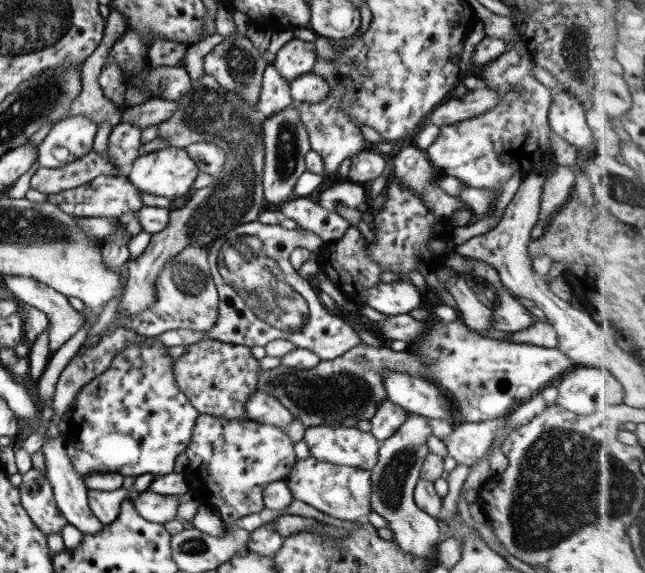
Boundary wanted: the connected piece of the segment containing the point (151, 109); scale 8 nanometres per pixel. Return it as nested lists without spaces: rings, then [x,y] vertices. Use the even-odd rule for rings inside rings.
[[[156,96],[147,101],[135,101],[130,107],[122,109],[122,123],[128,123],[144,130],[152,126],[158,126],[174,116],[178,108],[176,100],[166,100]]]

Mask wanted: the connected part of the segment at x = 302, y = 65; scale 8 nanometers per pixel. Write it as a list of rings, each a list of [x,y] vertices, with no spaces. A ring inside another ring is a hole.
[[[293,39],[278,50],[273,65],[280,76],[292,82],[313,69],[317,61],[316,56],[318,55],[313,42]]]

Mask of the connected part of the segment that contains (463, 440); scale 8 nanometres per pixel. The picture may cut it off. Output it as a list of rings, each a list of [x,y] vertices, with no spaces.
[[[506,417],[477,423],[454,424],[453,431],[442,438],[449,456],[454,458],[457,464],[468,468],[476,466],[486,457],[495,434]]]

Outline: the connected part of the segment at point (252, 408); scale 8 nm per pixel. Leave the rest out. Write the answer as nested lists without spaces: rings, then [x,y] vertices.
[[[261,390],[251,394],[246,410],[250,419],[278,428],[288,428],[293,420],[293,414],[276,397]]]

